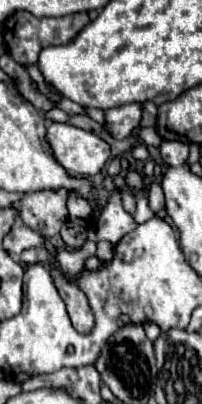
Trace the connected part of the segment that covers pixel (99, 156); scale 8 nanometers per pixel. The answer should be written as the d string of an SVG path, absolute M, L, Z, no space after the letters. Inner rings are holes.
M49 123L47 141L55 161L73 175L97 175L109 159L109 145L69 123Z

